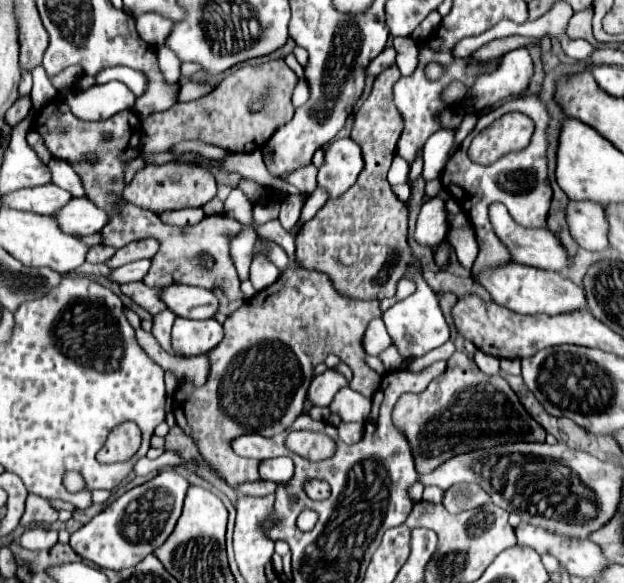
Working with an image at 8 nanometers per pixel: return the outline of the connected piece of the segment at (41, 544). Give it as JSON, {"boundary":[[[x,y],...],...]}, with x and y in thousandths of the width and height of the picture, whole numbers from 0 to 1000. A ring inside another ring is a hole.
{"boundary":[[[69,904],[43,907],[43,911],[34,918],[34,928],[30,928],[30,935],[34,935],[37,942],[46,942],[46,945],[82,942],[88,931],[91,931],[91,911],[88,911],[88,907],[69,907]]]}

